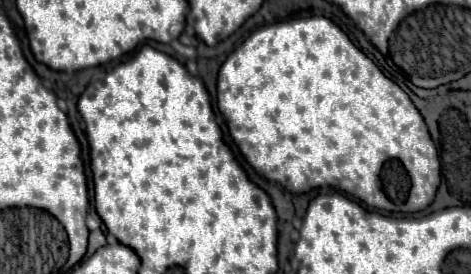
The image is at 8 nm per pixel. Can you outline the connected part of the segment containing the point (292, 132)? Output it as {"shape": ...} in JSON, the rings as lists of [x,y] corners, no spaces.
{"shape":[[[309,17],[309,19],[295,19],[285,23],[273,23],[267,27],[261,27],[251,37],[247,37],[241,47],[237,47],[227,61],[219,69],[217,77],[217,107],[227,119],[227,129],[233,139],[233,143],[239,147],[241,155],[247,159],[247,163],[265,179],[281,183],[291,193],[307,193],[317,187],[333,187],[341,189],[359,201],[363,201],[369,207],[391,211],[391,213],[417,213],[425,209],[433,199],[435,191],[439,187],[441,177],[441,165],[437,159],[437,149],[429,137],[427,125],[421,117],[421,113],[411,103],[409,95],[391,79],[387,79],[371,59],[367,59],[351,41],[349,37],[329,19],[325,17]]]}

